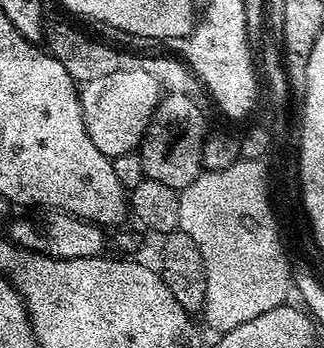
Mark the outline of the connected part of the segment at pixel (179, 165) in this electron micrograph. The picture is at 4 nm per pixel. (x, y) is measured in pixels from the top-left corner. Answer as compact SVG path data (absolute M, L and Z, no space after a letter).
M173 93L161 96L160 105L152 116L148 133L144 137L144 144L138 150L144 164L145 178L166 183L179 191L200 178L204 169L202 149L206 128L204 129L204 113L196 104L198 101L195 97Z

